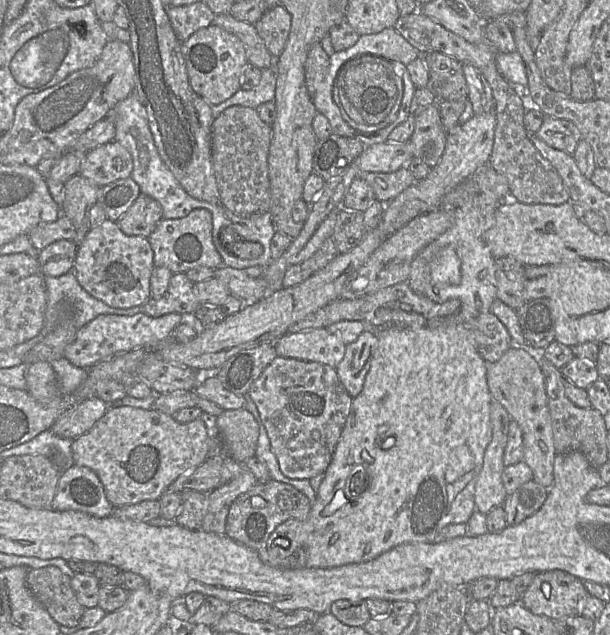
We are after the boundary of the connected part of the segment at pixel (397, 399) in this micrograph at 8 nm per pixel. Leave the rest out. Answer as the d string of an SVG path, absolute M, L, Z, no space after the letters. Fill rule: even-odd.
M493 191L476 193L468 202L455 210L453 226L424 248L412 261L407 283L413 291L437 303L444 303L452 299L457 299L461 302L461 308L456 313L454 323L439 328L421 327L411 329L394 326L381 328L378 333L378 348L366 375L363 389L352 400L350 413L334 449L331 462L324 472L324 479L317 491L316 500L311 506L309 516L306 520L290 518L276 527L267 542L267 549L272 557L287 558L295 550L303 547L307 550L306 566L308 568L334 568L346 564L363 563L373 560L382 553L401 544L434 542L444 527L450 524L466 524L475 512L475 485L482 469L485 450L493 434L490 416L493 399L487 383L488 364L481 357L475 346L474 337L471 333L471 323L480 315L490 312L493 302L497 299L496 259L485 244L483 236L486 231L495 225L496 210L501 202ZM447 247L453 248L461 261L461 281L458 285L435 285L430 276L431 262L441 250Z

